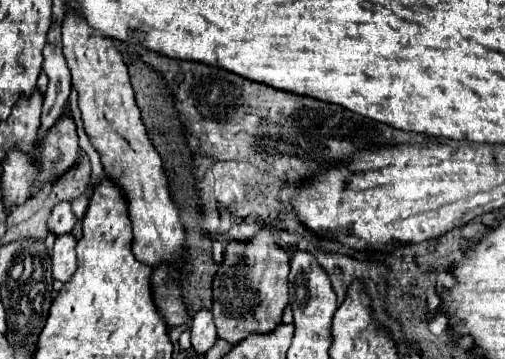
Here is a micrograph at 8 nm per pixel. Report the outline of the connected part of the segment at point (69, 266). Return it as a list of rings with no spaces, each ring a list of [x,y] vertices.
[[[72,234],[58,236],[52,250],[52,274],[56,280],[68,282],[76,270],[76,238]]]

